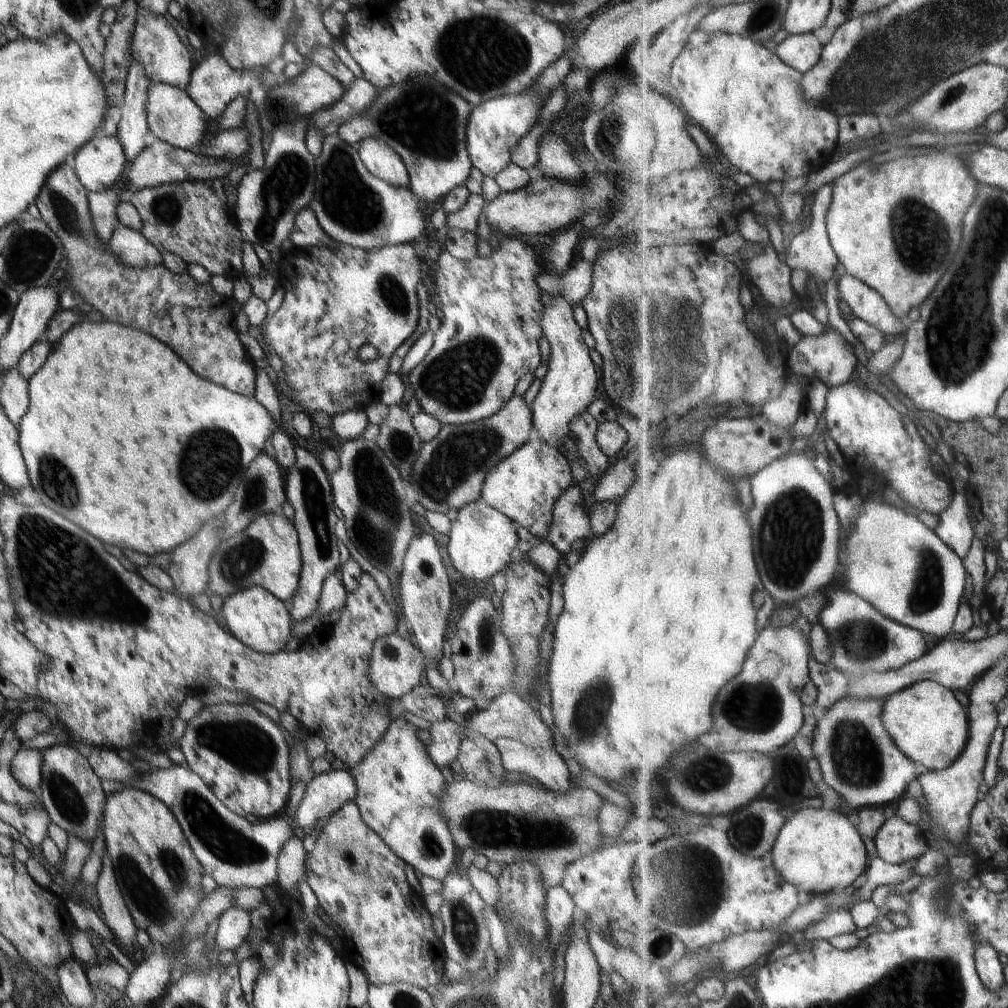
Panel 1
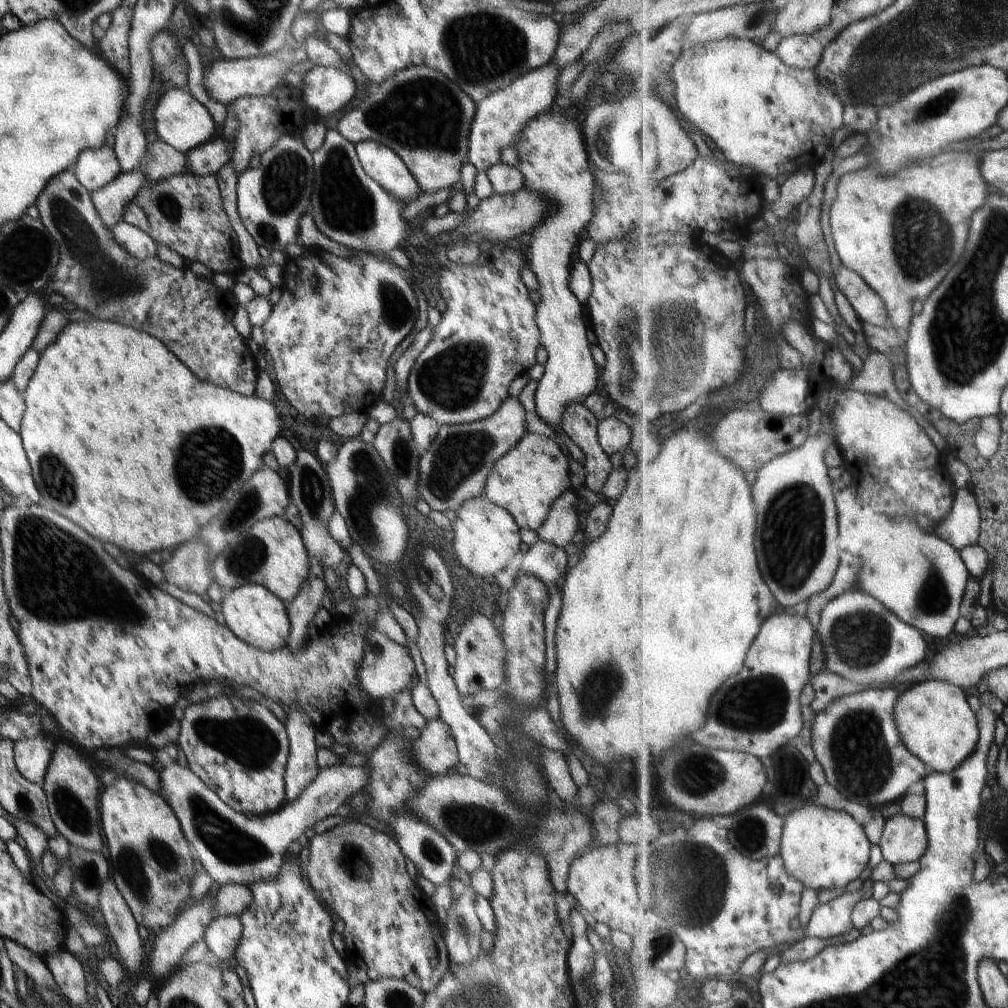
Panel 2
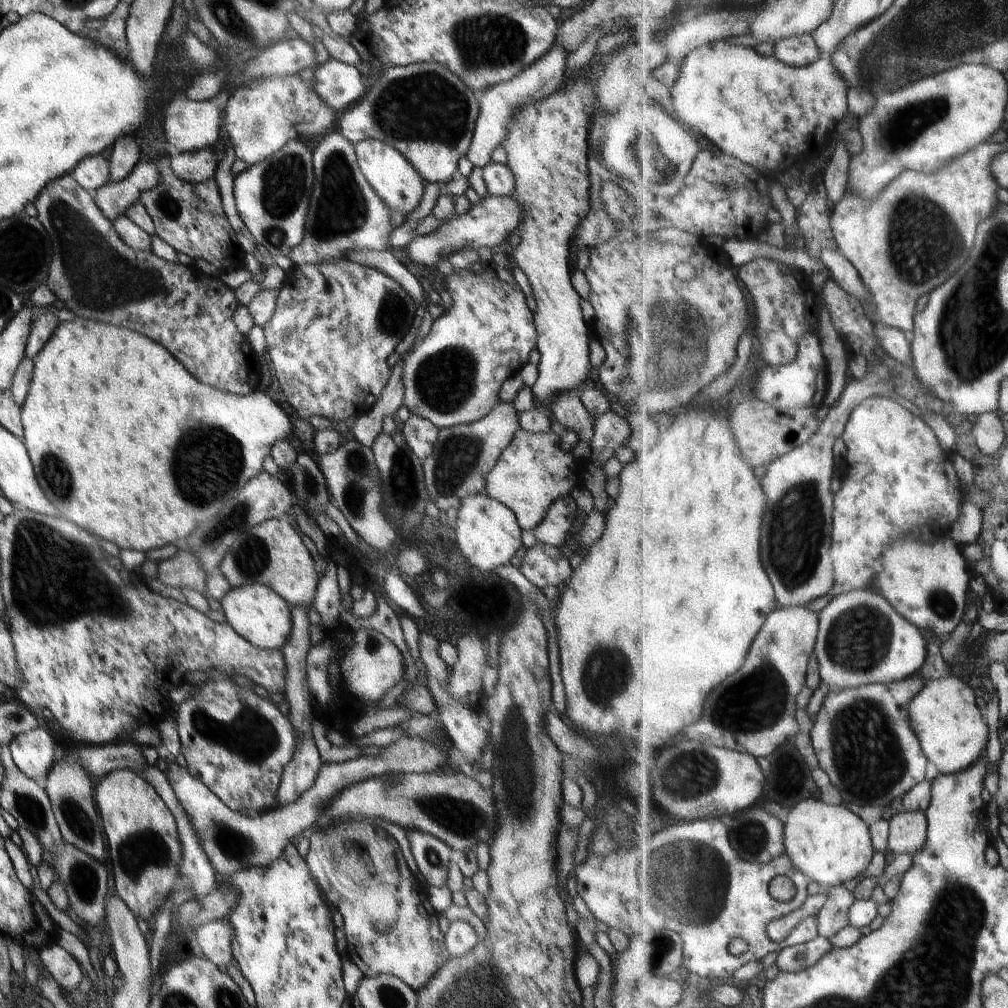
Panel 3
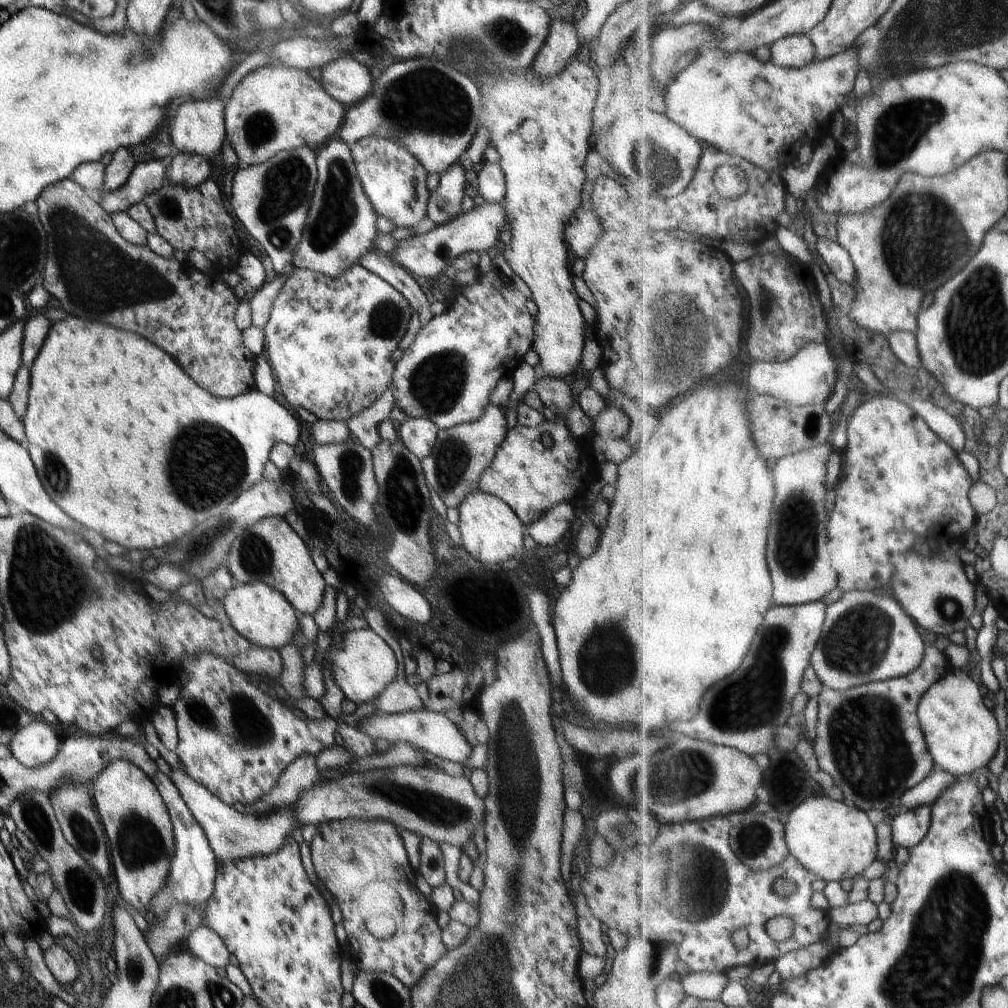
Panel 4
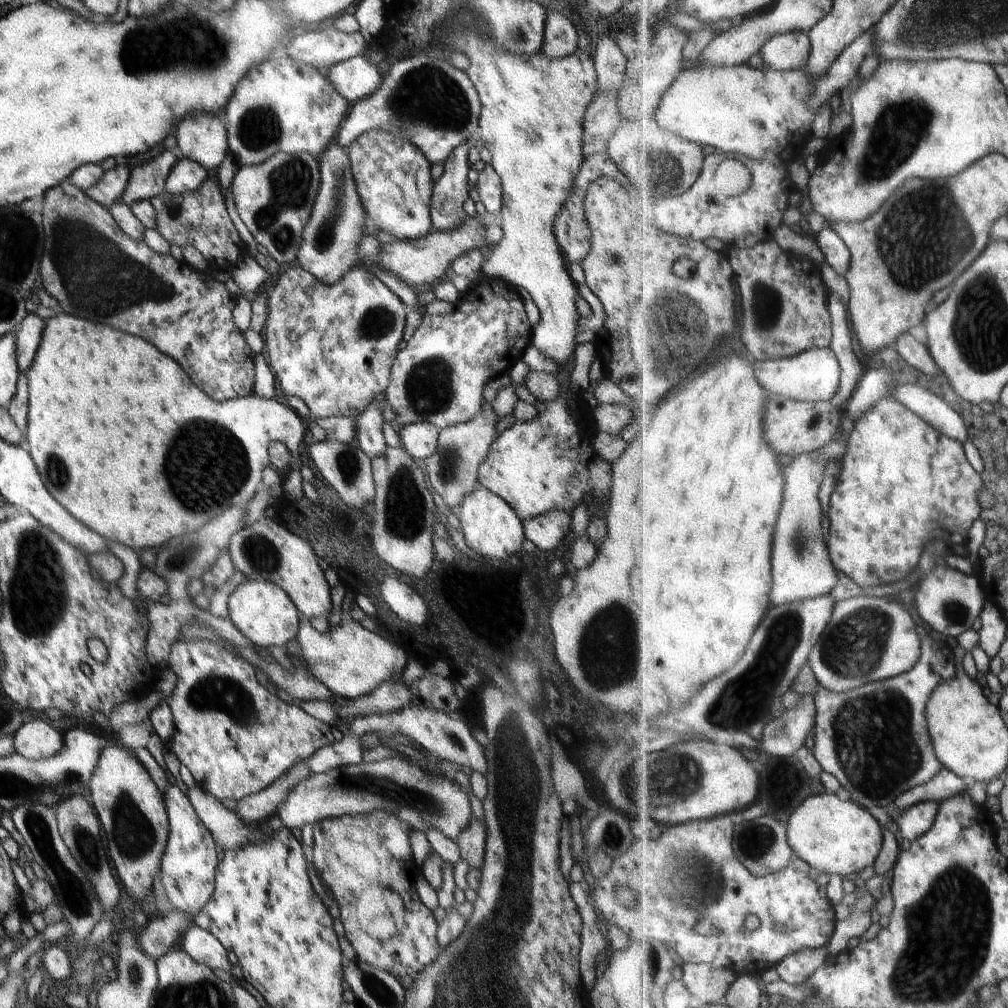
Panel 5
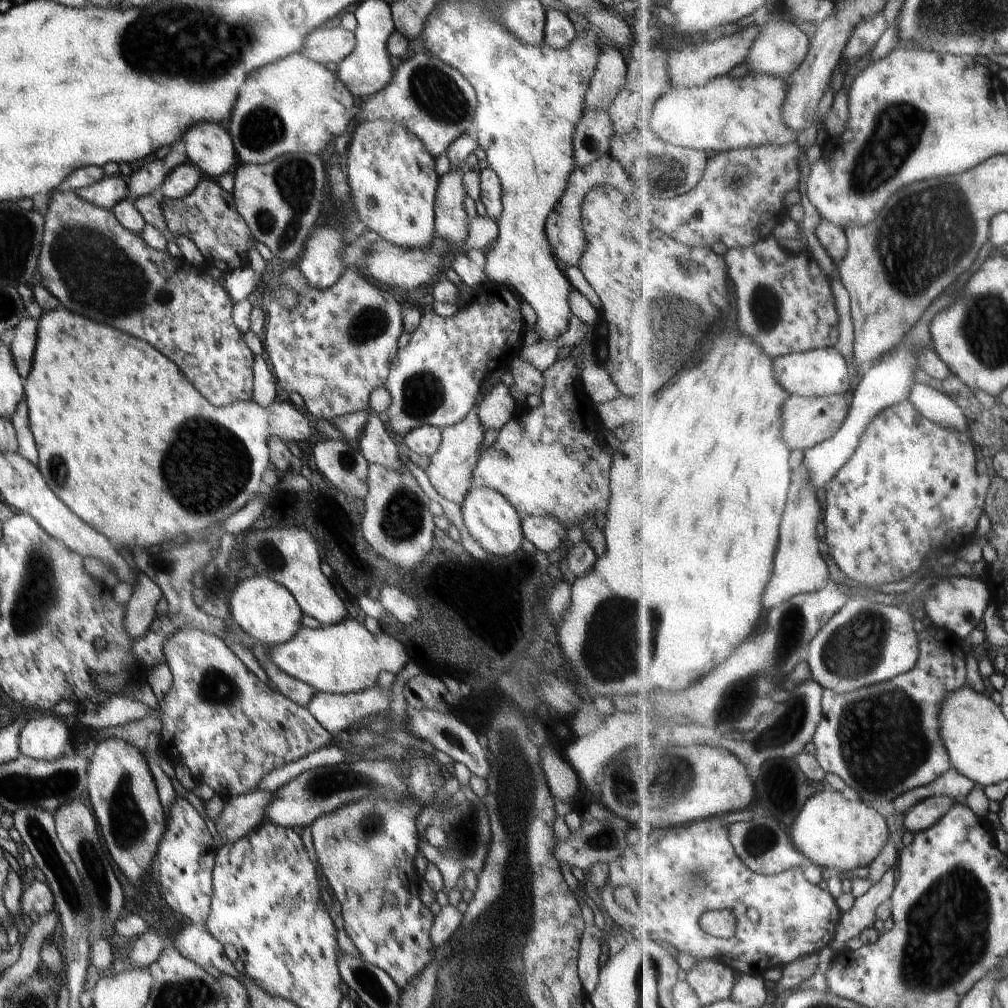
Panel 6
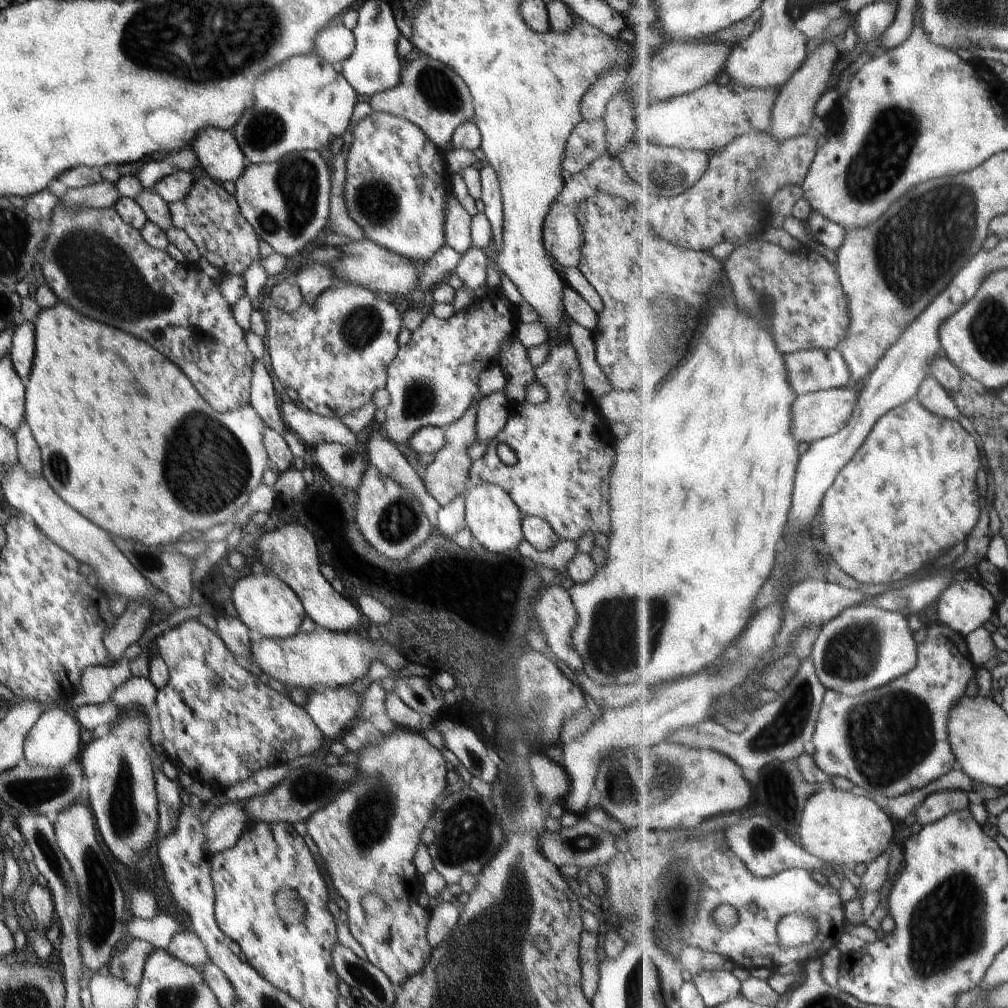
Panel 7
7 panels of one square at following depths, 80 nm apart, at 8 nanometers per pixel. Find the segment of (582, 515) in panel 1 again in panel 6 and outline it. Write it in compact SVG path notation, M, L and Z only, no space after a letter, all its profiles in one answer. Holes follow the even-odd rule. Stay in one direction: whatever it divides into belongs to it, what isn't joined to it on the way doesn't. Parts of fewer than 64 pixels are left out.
M523 515L521 527L525 539L530 540L542 552L552 552L568 539L565 526L551 516Z

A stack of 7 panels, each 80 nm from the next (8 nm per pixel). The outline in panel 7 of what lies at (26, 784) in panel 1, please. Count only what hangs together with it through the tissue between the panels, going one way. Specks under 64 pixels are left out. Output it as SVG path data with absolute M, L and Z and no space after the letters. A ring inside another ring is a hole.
M61 705L54 706L52 709L46 708L34 723L34 726L27 730L23 740L23 756L27 761L35 765L59 769L72 761L79 760L85 743L80 733L81 726L72 716L74 710L64 709Z

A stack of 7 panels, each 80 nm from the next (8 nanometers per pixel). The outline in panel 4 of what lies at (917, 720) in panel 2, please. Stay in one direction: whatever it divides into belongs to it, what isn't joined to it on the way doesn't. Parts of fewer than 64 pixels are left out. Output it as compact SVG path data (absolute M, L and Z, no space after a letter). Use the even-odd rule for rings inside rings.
M952 669L948 676L928 689L919 704L919 719L938 768L955 777L978 776L998 754L1002 730L994 710L984 704L980 686L964 670Z

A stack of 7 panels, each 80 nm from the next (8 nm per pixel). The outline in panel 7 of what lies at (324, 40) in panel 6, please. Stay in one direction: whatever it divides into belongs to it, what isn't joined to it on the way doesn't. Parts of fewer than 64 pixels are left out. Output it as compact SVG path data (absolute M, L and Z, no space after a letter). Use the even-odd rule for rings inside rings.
M344 25L327 26L316 35L313 54L332 65L334 62L347 59L354 49L353 31L348 30Z

